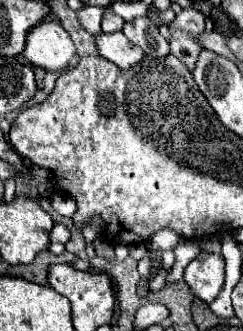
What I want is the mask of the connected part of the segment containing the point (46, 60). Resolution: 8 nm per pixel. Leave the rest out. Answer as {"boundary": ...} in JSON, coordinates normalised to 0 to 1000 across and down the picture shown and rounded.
{"boundary":[[[177,60],[119,97],[95,169],[177,211],[243,218],[300,181],[309,139],[243,60]]]}

